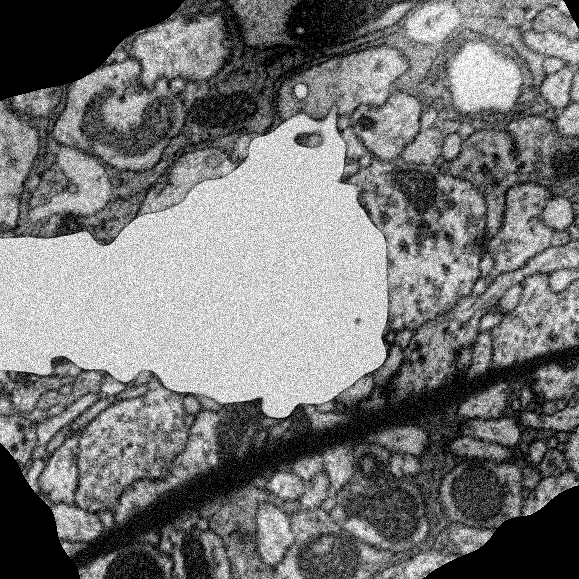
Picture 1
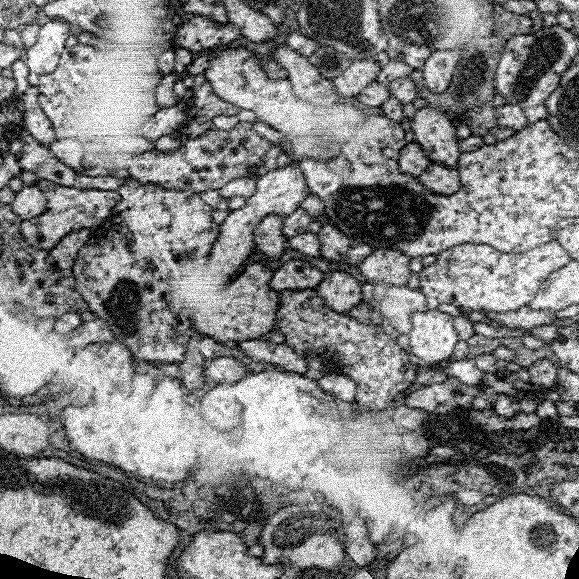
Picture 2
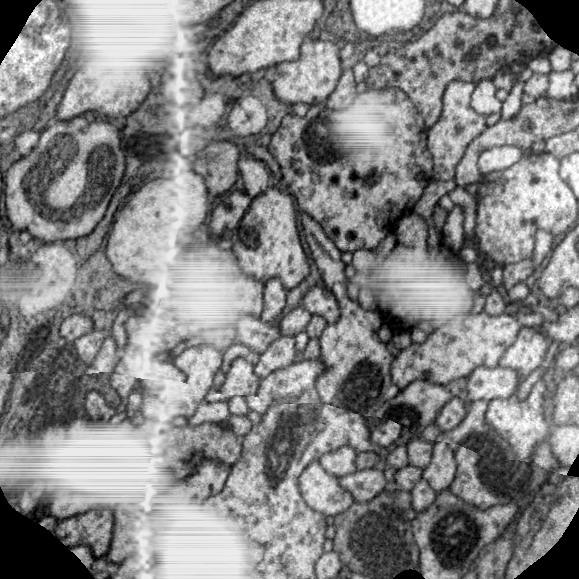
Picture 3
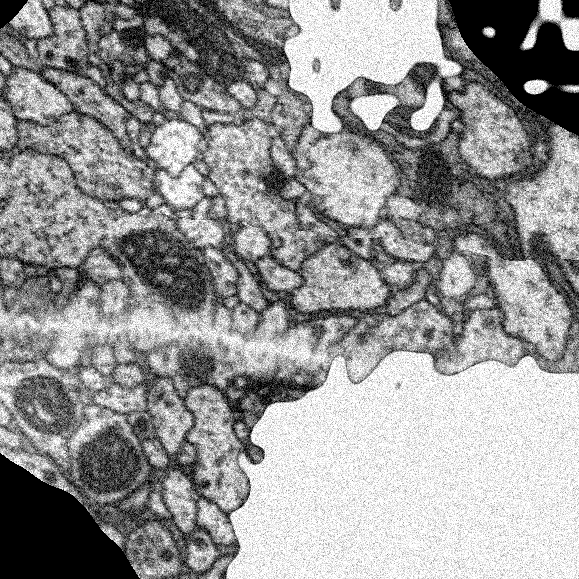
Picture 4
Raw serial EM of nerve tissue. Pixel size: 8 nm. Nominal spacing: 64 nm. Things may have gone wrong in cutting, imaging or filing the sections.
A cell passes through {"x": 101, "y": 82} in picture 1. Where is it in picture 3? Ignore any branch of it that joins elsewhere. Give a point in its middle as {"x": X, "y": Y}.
{"x": 49, "y": 193}

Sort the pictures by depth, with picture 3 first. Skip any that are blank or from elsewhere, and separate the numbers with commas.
3, 4, 2, 1

